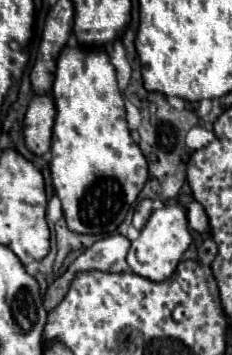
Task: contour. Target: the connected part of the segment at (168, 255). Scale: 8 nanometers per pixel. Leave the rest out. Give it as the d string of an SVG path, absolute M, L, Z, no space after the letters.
M166 204L152 212L146 226L140 230L140 236L132 242L128 252L128 266L132 272L150 278L154 282L162 282L176 270L182 254L188 250L192 242L188 220L186 220L186 208L182 204Z

